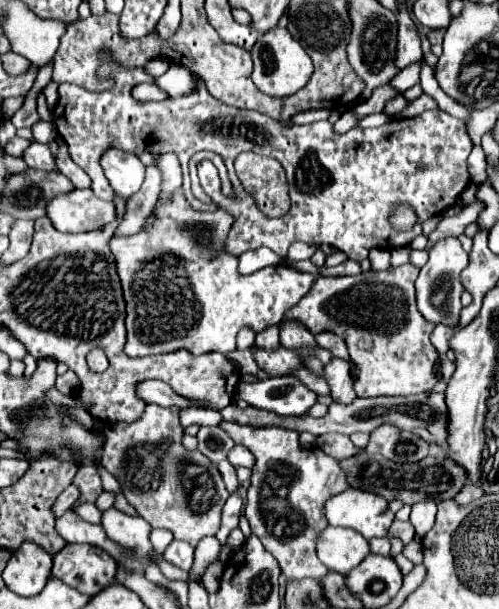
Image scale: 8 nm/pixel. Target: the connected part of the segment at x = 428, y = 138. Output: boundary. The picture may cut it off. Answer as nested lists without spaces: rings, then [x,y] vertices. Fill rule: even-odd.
[[[115,67],[105,73],[113,73],[113,89],[91,93],[71,83],[61,83],[59,101],[53,109],[53,123],[67,143],[71,159],[91,177],[93,193],[105,201],[113,199],[111,185],[99,163],[109,149],[121,149],[137,157],[141,153],[175,153],[183,167],[183,191],[191,207],[201,212],[213,212],[225,205],[237,219],[223,245],[223,253],[233,257],[239,257],[249,249],[269,247],[281,259],[287,259],[289,245],[293,241],[305,241],[315,247],[331,245],[333,249],[343,251],[349,259],[361,261],[367,259],[369,249],[373,247],[393,249],[411,243],[421,235],[421,223],[431,215],[449,209],[469,185],[467,157],[473,143],[465,123],[441,109],[425,111],[411,119],[397,119],[377,129],[355,127],[345,135],[337,135],[329,121],[291,125],[257,111],[229,107],[209,95],[203,85],[199,91],[181,99],[139,103],[133,101],[131,87],[147,79],[145,71]],[[153,145],[157,145],[157,151],[147,151]],[[203,149],[215,151],[225,159],[233,191],[239,199],[203,204],[191,195],[187,163],[195,151]],[[243,151],[277,159],[283,165],[289,181],[291,209],[281,219],[261,215],[253,199],[243,191],[233,169],[233,159]],[[397,203],[409,203],[419,217],[419,223],[407,233],[393,229],[387,221],[391,207]]]

